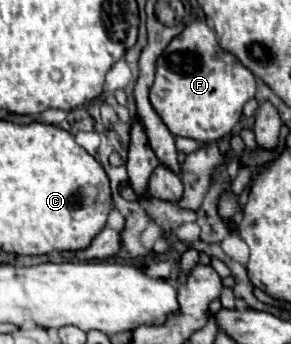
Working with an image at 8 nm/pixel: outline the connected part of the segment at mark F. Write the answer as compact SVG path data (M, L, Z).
M193 20L175 36L157 58L155 82L149 100L173 136L185 136L197 142L215 142L227 136L241 118L243 106L255 96L257 80L233 54L219 46L215 30Z

